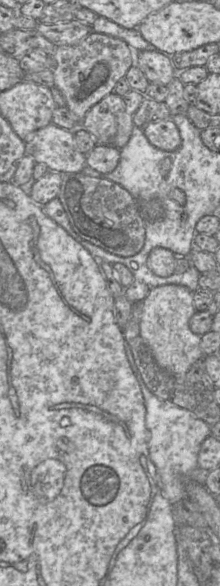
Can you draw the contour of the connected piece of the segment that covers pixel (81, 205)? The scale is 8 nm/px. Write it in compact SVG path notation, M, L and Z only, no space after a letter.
M61 173L60 200L73 230L82 239L111 254L130 257L141 251L145 243L146 220L139 203L121 185L108 179L78 173Z

